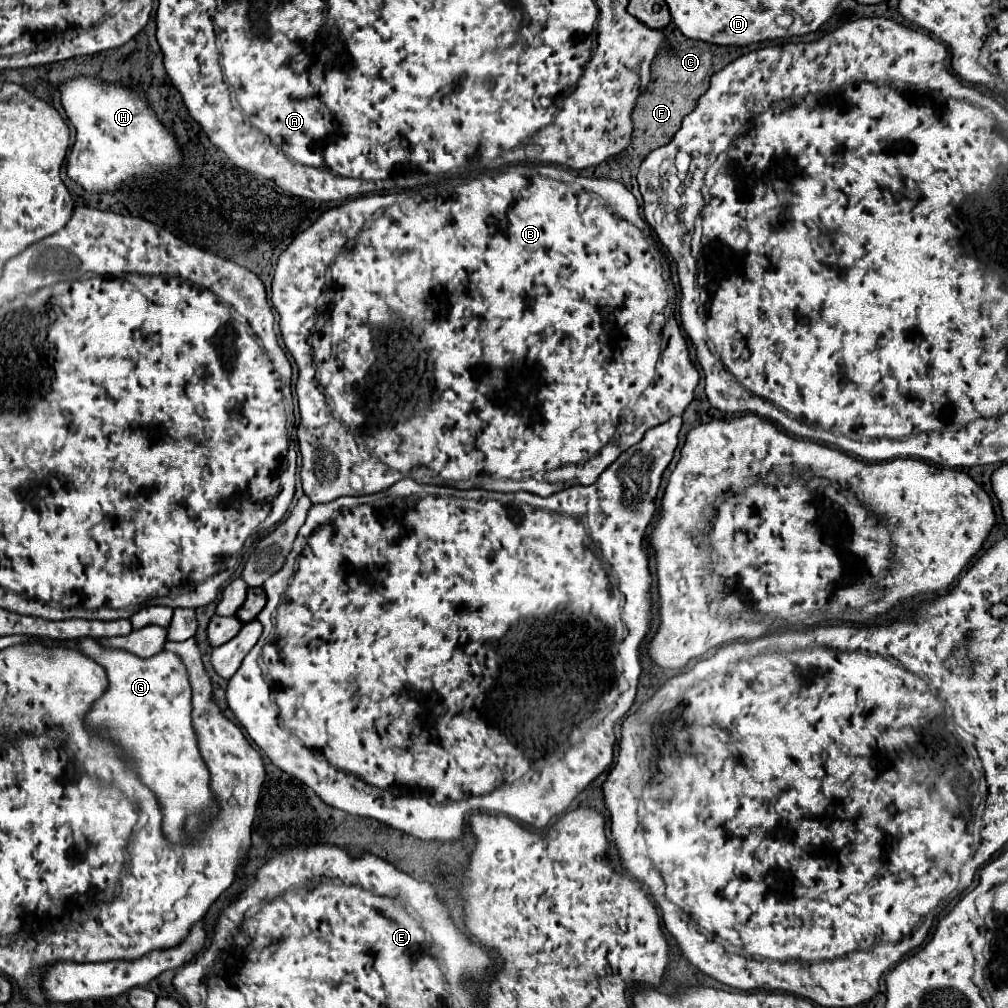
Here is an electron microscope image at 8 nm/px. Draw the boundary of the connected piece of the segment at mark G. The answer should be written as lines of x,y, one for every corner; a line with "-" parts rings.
90,637
82,639
80,645
86,655
96,657
96,661
104,665
110,679
108,691
92,705
86,721
102,735
114,739
128,759
134,759
142,783
154,791
162,805
164,835
172,843
182,841
182,825
190,813
210,817
218,811
210,793
210,773
198,751
196,731
192,727
192,691
184,663
168,651
160,651
148,659
118,649
100,651
100,645

